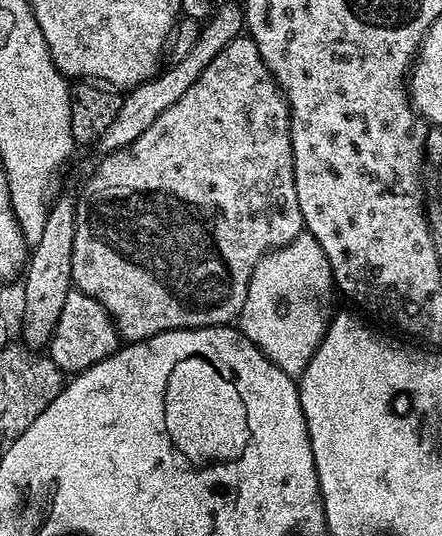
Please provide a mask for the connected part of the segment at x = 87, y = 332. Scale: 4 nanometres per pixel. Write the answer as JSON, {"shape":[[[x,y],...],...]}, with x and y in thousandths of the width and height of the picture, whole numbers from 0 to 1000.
{"shape":[[[165,541],[147,556],[147,571],[138,576],[138,593],[129,593],[129,608],[115,625],[111,662],[145,698],[176,698],[201,683],[247,668],[274,647],[274,629],[262,616],[251,588],[201,549]]]}

